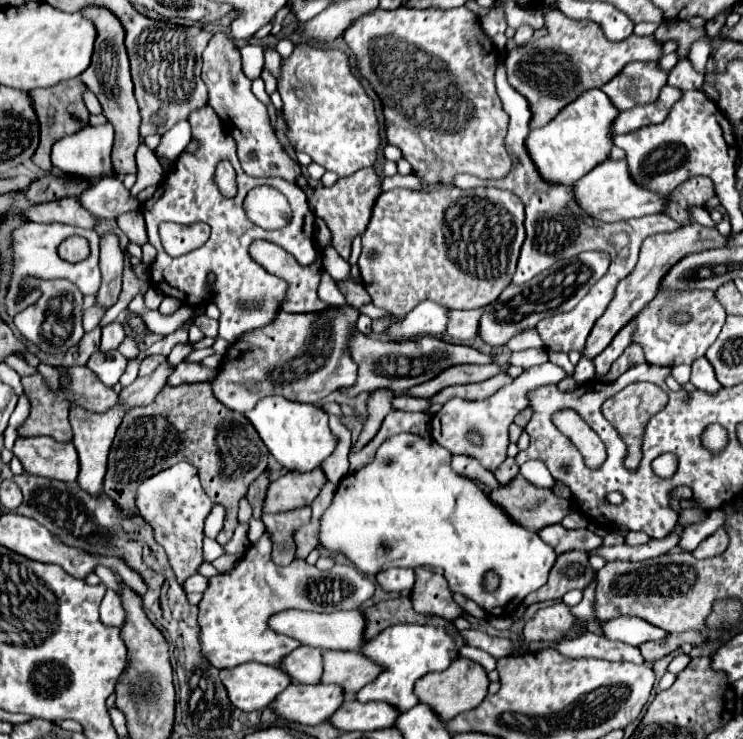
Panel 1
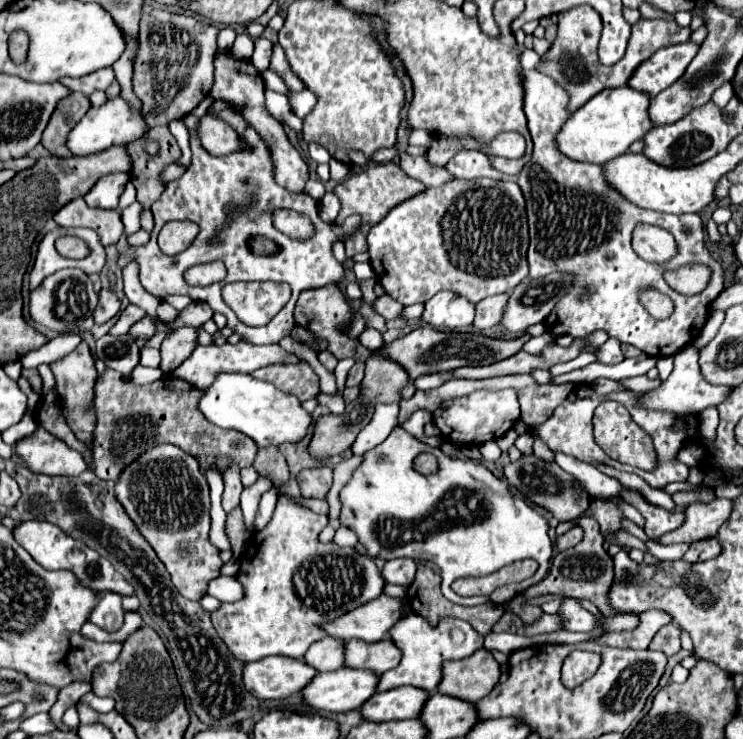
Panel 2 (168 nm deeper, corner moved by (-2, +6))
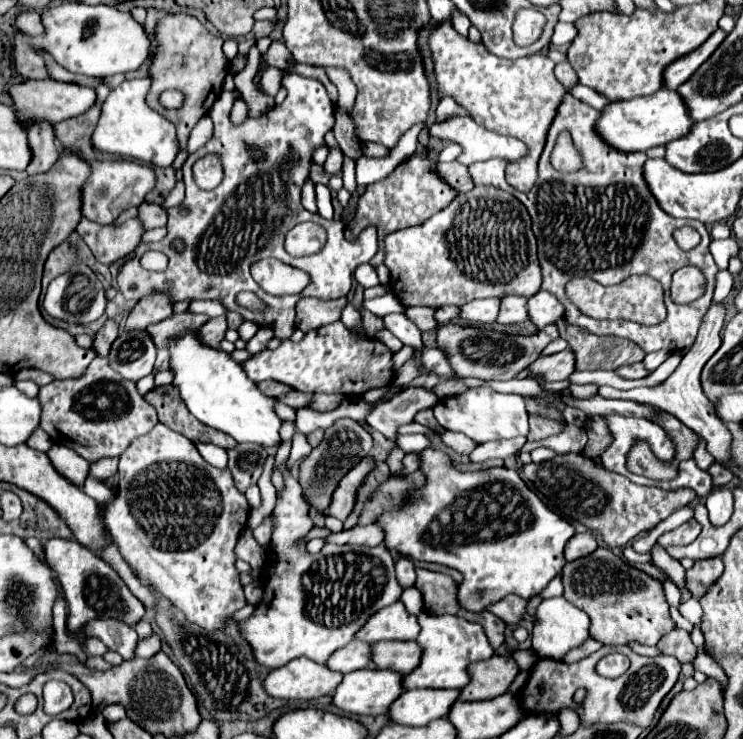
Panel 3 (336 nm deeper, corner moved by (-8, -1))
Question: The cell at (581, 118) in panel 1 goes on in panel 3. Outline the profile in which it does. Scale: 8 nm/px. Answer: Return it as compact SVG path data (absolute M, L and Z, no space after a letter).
M660 89L658 93L654 93L650 97L638 97L638 99L630 99L630 101L610 103L604 109L602 117L598 119L596 127L608 145L630 153L630 151L646 151L650 147L658 147L658 145L668 145L670 141L690 133L694 123L696 121L690 117L678 91Z

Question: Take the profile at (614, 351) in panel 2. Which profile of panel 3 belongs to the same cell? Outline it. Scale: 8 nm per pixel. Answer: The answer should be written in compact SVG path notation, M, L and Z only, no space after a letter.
M634 363L634 365L628 365L628 367L620 367L616 373L624 379L642 379L642 377L648 375L648 369L644 367L644 363Z

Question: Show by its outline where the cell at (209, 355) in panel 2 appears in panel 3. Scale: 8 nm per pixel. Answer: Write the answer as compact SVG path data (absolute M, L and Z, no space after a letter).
M336 321L308 331L298 343L282 341L278 349L266 349L258 353L248 363L242 363L242 367L256 383L274 379L302 393L342 393L344 397L362 397L370 389L388 387L392 383L392 355L394 353L382 341L374 341L372 337L364 339L350 331L342 321Z

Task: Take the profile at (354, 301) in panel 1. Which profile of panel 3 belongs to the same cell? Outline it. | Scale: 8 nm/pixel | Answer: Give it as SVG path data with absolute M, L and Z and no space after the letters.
M410 307L406 311L408 319L414 321L422 331L432 331L436 329L438 321L436 321L436 309L430 309L430 307Z

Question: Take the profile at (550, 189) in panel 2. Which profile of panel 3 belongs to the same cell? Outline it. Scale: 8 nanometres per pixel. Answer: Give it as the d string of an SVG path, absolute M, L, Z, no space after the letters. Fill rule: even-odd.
M564 95L562 105L558 107L558 115L548 131L548 143L540 157L540 179L532 191L520 193L506 183L504 179L506 161L502 159L470 165L472 181L474 185L492 185L502 191L508 191L514 197L518 197L518 201L524 203L524 207L532 217L532 231L538 239L538 257L540 257L540 267L544 277L542 289L554 293L560 299L560 303L566 307L568 323L584 327L594 335L626 337L636 345L640 345L646 353L652 353L658 349L664 349L670 353L682 351L694 343L700 321L714 293L714 275L718 267L708 249L710 233L700 221L674 219L660 209L658 201L654 201L654 195L650 193L642 177L642 165L648 159L646 153L622 153L606 145L606 141L602 141L598 137L598 131L594 129L600 115L602 111L578 101L572 95ZM564 129L572 131L574 145L580 147L580 153L586 159L586 167L578 173L560 173L550 165L550 153L554 149L556 137ZM682 225L690 225L698 229L698 233L702 235L702 241L698 247L690 251L682 251L676 245L676 241L672 239L672 231ZM684 265L694 265L698 269L704 269L706 289L698 301L692 301L688 305L676 305L670 298L671 277L676 269ZM636 273L646 273L656 281L660 281L664 287L668 317L664 323L656 327L644 327L632 321L590 319L582 315L576 309L576 305L570 303L566 297L566 283L578 275L588 275L590 279L600 281L602 285L610 285L610 283L620 283L622 279Z

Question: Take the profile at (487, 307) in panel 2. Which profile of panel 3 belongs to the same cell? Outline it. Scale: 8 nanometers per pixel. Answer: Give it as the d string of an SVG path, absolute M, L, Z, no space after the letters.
M506 295L502 299L498 323L520 323L528 319L528 309L526 309L526 297L518 295Z

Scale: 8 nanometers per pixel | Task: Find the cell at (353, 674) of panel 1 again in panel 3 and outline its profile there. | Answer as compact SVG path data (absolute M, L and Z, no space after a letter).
M380 641L376 645L372 645L372 653L374 653L374 667L378 669L392 669L396 673L412 673L418 667L418 661L422 659L422 647L416 641Z

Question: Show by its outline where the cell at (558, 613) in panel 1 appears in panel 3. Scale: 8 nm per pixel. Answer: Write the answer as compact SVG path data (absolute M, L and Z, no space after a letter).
M508 595L508 597L500 599L494 605L488 605L486 611L494 613L496 617L500 617L504 623L516 625L522 619L522 615L526 613L526 599L516 597L516 595Z

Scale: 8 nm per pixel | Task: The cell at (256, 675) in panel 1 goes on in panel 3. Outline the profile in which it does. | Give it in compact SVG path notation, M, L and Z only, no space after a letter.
M298 657L288 665L270 671L264 689L272 697L282 699L318 699L332 695L342 681L342 673L314 663L308 657Z

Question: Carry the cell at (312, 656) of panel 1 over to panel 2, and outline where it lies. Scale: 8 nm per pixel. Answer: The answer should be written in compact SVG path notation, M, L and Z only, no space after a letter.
M322 638L304 654L304 662L318 672L330 672L344 666L344 642L338 638Z

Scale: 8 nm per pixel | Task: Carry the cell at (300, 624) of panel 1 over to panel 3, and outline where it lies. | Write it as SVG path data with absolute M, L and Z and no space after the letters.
M398 601L380 609L370 617L370 621L358 631L356 639L364 643L378 643L378 641L410 641L416 639L420 633L416 615L410 615L406 607Z

